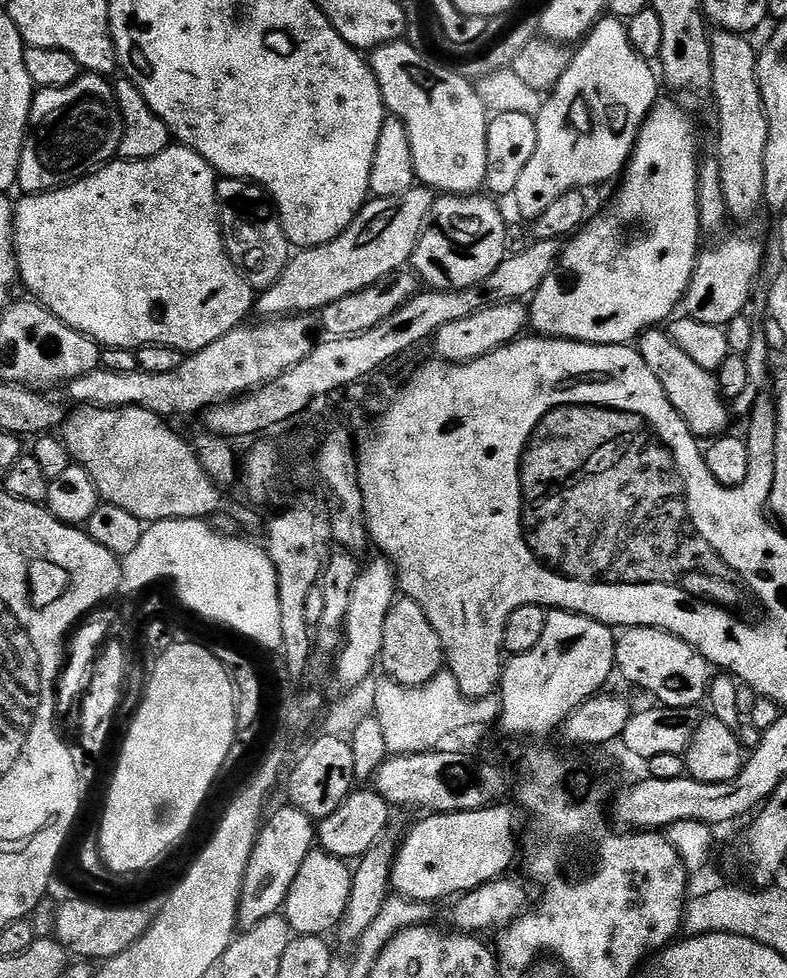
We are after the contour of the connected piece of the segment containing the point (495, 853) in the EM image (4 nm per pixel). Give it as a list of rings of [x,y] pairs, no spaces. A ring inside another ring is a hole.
[[[499,802],[491,806],[467,812],[437,812],[420,820],[399,841],[395,856],[392,857],[392,883],[395,895],[408,900],[425,902],[451,901],[464,893],[474,890],[491,880],[499,880],[516,860],[516,816]]]

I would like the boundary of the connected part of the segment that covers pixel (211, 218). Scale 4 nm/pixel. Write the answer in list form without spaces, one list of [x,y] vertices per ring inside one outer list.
[[[169,146],[149,160],[121,160],[99,167],[87,176],[73,180],[67,186],[52,189],[51,192],[24,194],[14,204],[12,218],[12,246],[16,249],[16,271],[19,283],[25,284],[31,295],[45,308],[51,310],[66,326],[78,330],[83,336],[95,340],[104,348],[126,348],[135,350],[143,344],[165,344],[174,350],[191,354],[200,352],[210,342],[218,342],[227,332],[241,327],[254,308],[254,289],[248,285],[244,273],[233,264],[224,247],[224,233],[220,223],[220,208],[216,199],[218,173],[211,168],[193,148]]]

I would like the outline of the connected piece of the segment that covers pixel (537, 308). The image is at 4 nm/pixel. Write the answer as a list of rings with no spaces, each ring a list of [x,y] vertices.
[[[661,99],[648,113],[636,144],[632,147],[632,157],[622,173],[622,179],[615,189],[607,209],[589,220],[579,232],[575,233],[563,245],[559,261],[551,274],[544,279],[542,286],[530,300],[530,328],[533,333],[557,340],[577,340],[583,344],[632,344],[640,333],[663,325],[673,315],[675,308],[681,307],[684,295],[688,293],[688,283],[692,281],[692,272],[696,268],[696,258],[702,251],[702,233],[700,231],[700,207],[696,201],[696,188],[700,184],[701,157],[696,157],[696,128],[690,121],[684,120],[685,109],[675,99]]]

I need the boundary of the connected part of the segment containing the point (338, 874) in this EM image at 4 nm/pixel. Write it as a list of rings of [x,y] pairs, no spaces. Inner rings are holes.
[[[313,850],[302,862],[294,886],[284,903],[282,914],[298,936],[324,936],[344,919],[346,902],[350,902],[353,869],[345,861],[323,850]]]

